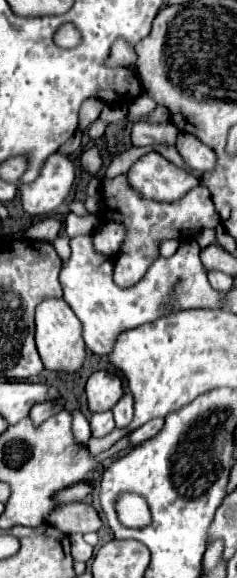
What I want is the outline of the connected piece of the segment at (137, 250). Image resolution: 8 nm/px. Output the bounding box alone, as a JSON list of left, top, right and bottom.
[101,175,221,287]

